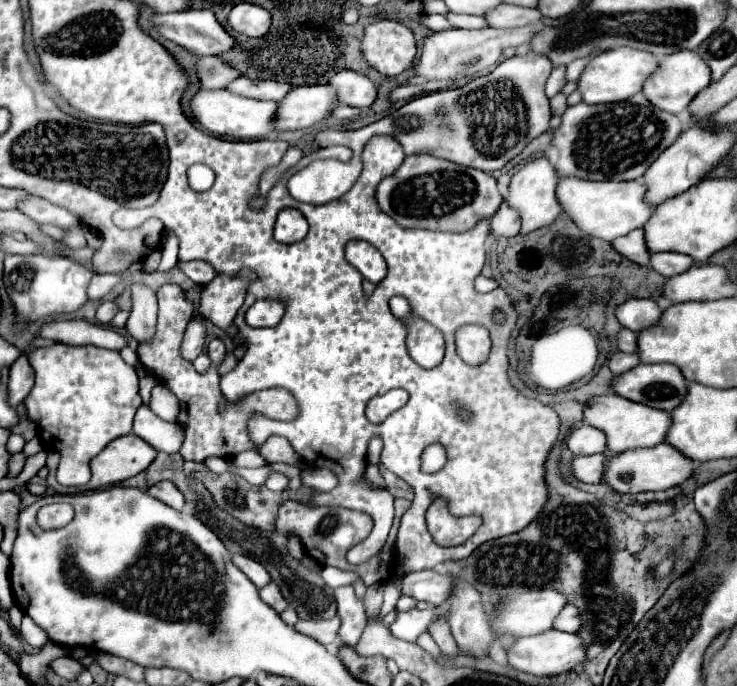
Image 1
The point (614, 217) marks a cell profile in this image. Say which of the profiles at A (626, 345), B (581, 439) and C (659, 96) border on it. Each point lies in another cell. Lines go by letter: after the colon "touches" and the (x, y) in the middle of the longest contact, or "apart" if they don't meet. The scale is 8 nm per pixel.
A: apart
B: apart
C: apart

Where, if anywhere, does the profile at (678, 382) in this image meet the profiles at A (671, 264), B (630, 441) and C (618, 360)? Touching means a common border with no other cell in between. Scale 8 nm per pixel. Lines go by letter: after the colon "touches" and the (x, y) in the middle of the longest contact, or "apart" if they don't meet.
A: apart
B: touches (639, 402)
C: touches (626, 370)

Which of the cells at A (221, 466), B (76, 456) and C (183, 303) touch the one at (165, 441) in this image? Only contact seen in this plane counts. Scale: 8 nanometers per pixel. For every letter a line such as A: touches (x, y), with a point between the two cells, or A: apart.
A: apart
B: touches (134, 416)
C: touches (183, 435)

